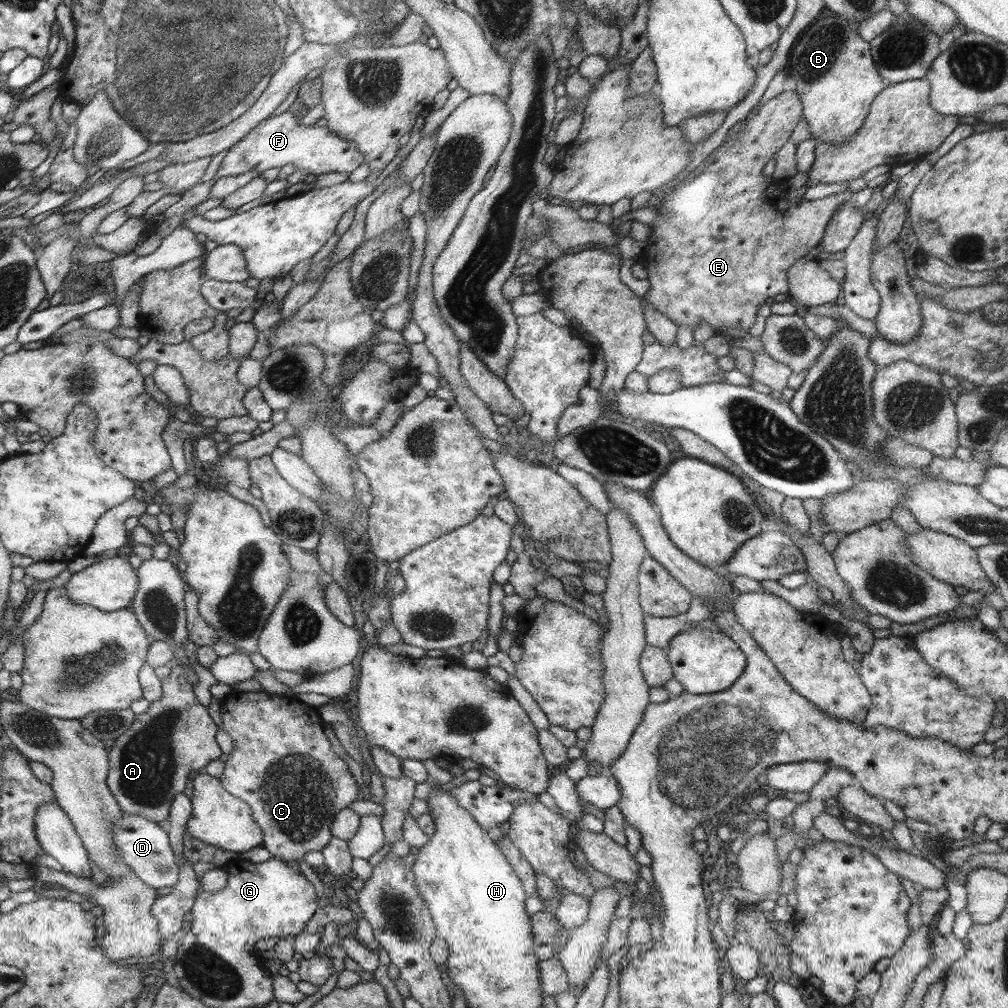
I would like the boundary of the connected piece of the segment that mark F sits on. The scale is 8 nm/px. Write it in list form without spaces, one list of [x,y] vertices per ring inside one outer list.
[[[295,109],[287,110],[278,116],[268,117],[231,147],[226,152],[217,174],[211,180],[198,183],[191,189],[186,190],[177,203],[163,212],[164,219],[186,213],[192,215],[192,217],[198,215],[198,205],[208,199],[213,185],[222,177],[239,176],[248,172],[256,172],[258,175],[262,175],[268,168],[288,166],[316,175],[326,174],[327,172],[351,173],[361,164],[364,164],[364,158],[356,148],[354,141],[341,139],[327,126],[302,125]]]

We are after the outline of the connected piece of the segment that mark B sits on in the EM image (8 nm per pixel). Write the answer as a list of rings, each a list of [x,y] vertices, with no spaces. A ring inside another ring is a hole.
[[[826,6],[798,36],[786,72],[796,81],[812,138],[832,146],[858,133],[873,102],[888,86],[876,68],[871,44],[851,27],[850,16],[838,15]]]

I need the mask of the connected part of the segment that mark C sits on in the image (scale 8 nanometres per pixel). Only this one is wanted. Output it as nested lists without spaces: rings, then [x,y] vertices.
[[[237,690],[222,699],[220,710],[222,732],[231,737],[234,747],[219,781],[229,792],[251,806],[255,821],[263,829],[262,846],[283,863],[290,860],[300,862],[304,854],[326,848],[333,837],[331,825],[336,814],[357,800],[359,784],[352,774],[352,763],[340,752],[332,752],[318,709],[302,704],[296,696]]]

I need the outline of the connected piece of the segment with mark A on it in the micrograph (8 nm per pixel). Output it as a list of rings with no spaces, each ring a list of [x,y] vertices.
[[[172,662],[170,674],[161,679],[161,683],[162,698],[151,702],[145,713],[137,714],[135,725],[131,730],[121,736],[114,746],[109,747],[111,776],[108,781],[126,814],[144,815],[153,821],[166,822],[174,797],[186,790],[186,784],[197,771],[220,758],[222,752],[214,740],[218,728],[208,716],[206,706],[202,706],[196,700],[194,685],[187,679],[183,668]]]

